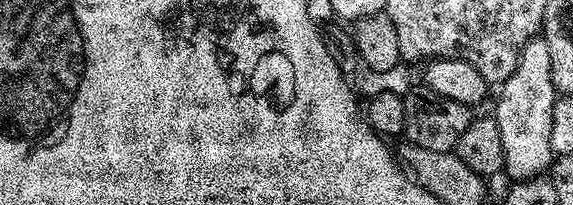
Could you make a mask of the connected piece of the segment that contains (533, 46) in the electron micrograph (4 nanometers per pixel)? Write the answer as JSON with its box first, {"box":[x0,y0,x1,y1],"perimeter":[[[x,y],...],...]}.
{"box":[492,37,556,181],"perimeter":[[[539,37],[530,40],[522,50],[512,77],[502,82],[499,91],[502,92],[498,95],[498,104],[492,111],[492,118],[496,121],[496,125],[500,125],[500,142],[504,145],[505,178],[508,177],[507,180],[510,181],[521,181],[545,176],[556,158],[552,149],[552,113],[556,92],[552,81],[552,56],[548,53],[545,39]]]}

